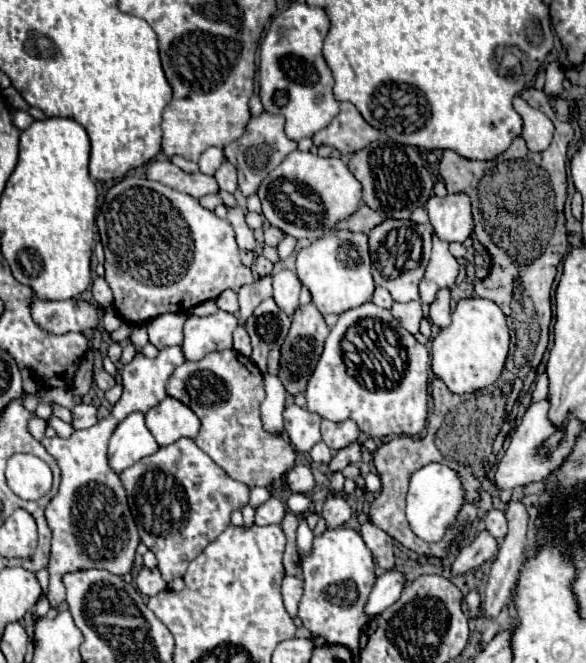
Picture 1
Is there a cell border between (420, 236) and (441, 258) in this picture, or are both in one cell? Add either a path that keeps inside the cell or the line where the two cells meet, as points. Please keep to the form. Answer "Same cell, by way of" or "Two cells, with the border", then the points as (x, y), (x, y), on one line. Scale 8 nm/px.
Two cells, with the border (419, 301), (419, 285), (422, 281), (422, 278), (424, 277), (424, 272), (426, 271), (431, 256), (431, 249), (433, 246), (433, 235)

